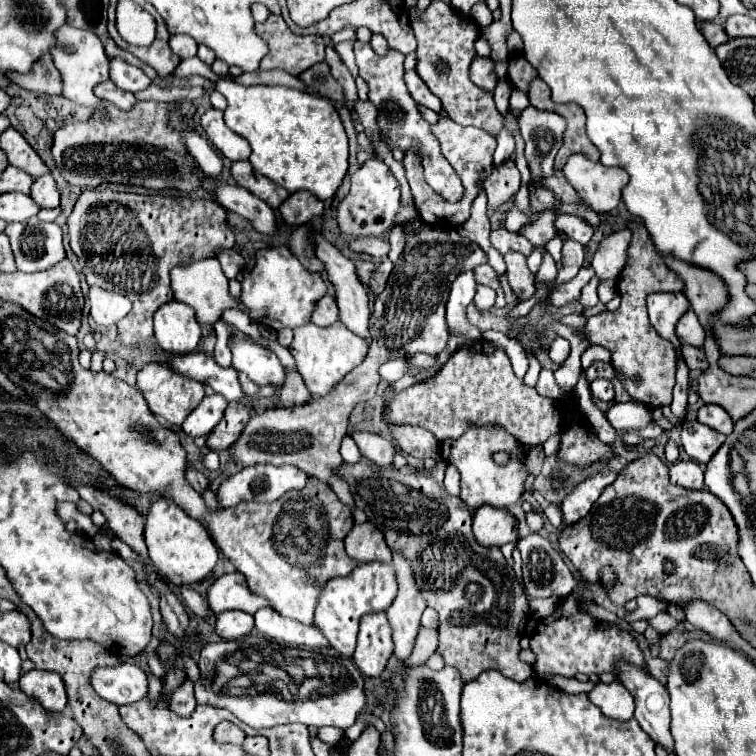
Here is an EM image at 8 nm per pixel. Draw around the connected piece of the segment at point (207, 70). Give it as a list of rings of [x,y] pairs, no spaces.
[[[197,56],[181,60],[178,67],[172,73],[172,76],[178,79],[183,79],[191,75],[200,75],[210,81],[225,79],[215,74],[211,68],[202,62]]]

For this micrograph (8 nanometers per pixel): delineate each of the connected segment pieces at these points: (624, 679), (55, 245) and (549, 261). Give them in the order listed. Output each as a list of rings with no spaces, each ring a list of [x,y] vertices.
[[[620,659],[614,663],[616,667],[616,679],[632,693],[634,701],[636,701],[636,713],[634,713],[634,719],[638,721],[638,725],[648,733],[648,737],[652,737],[652,741],[660,747],[664,747],[668,753],[674,753],[674,739],[672,739],[672,733],[670,733],[670,709],[668,709],[668,691],[666,687],[654,679],[648,671]]]
[[[30,217],[24,223],[8,223],[4,233],[10,239],[16,267],[22,273],[46,271],[64,259],[62,229],[56,223]]]
[[[544,251],[544,257],[542,257],[542,265],[540,265],[540,271],[536,275],[536,281],[538,283],[552,283],[554,277],[556,277],[558,269],[556,269],[556,263],[554,259]]]

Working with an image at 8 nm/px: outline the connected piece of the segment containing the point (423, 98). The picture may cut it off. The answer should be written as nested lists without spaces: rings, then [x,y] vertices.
[[[408,71],[408,73],[404,75],[404,81],[406,81],[406,87],[408,87],[410,97],[412,97],[416,103],[426,105],[428,109],[432,109],[432,111],[436,111],[436,113],[442,111],[442,105],[440,105],[438,97],[430,93],[430,89],[424,85],[424,81],[420,81],[420,77],[418,77],[416,71]]]

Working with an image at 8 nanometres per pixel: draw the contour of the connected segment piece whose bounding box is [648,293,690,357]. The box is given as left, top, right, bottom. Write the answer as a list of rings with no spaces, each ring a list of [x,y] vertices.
[[[652,293],[648,297],[648,315],[652,327],[660,333],[660,337],[674,343],[680,357],[680,341],[674,335],[674,327],[678,319],[690,309],[690,303],[684,293]]]

